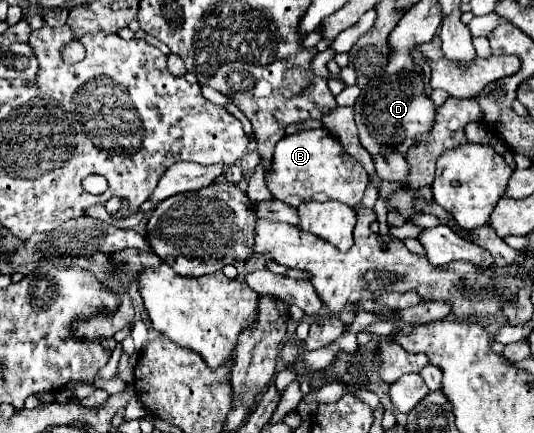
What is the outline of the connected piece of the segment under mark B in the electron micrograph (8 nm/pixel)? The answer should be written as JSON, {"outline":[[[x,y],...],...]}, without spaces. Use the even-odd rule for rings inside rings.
{"outline":[[[324,128],[302,130],[292,136],[284,136],[274,150],[272,174],[266,178],[272,196],[298,208],[302,202],[326,202],[338,200],[346,206],[356,208],[362,202],[368,174],[362,164],[352,158],[342,144]]]}

